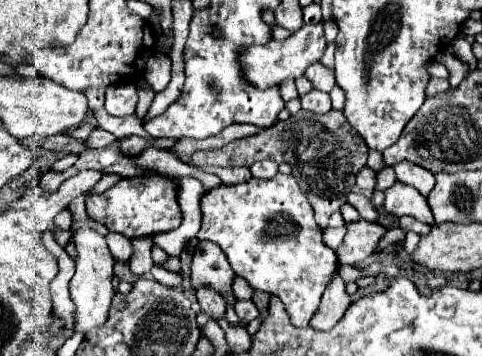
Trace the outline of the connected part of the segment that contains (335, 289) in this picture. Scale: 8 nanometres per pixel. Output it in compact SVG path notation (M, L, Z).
M336 275L326 287L318 313L310 319L310 327L316 331L330 331L344 317L348 305L350 297L344 291L344 281L340 279L340 275Z

